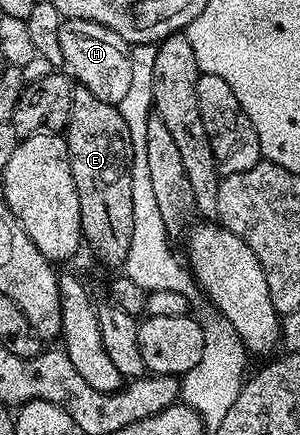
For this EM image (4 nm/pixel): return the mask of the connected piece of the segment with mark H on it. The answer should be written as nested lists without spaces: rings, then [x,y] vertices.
[[[66,19],[59,29],[59,46],[63,48],[65,67],[80,86],[91,89],[91,93],[95,93],[99,101],[107,101],[114,105],[121,104],[123,96],[127,94],[127,88],[131,86],[131,57],[129,56],[131,44],[126,39],[119,37],[119,33],[115,33],[110,27],[104,27],[95,21]]]

